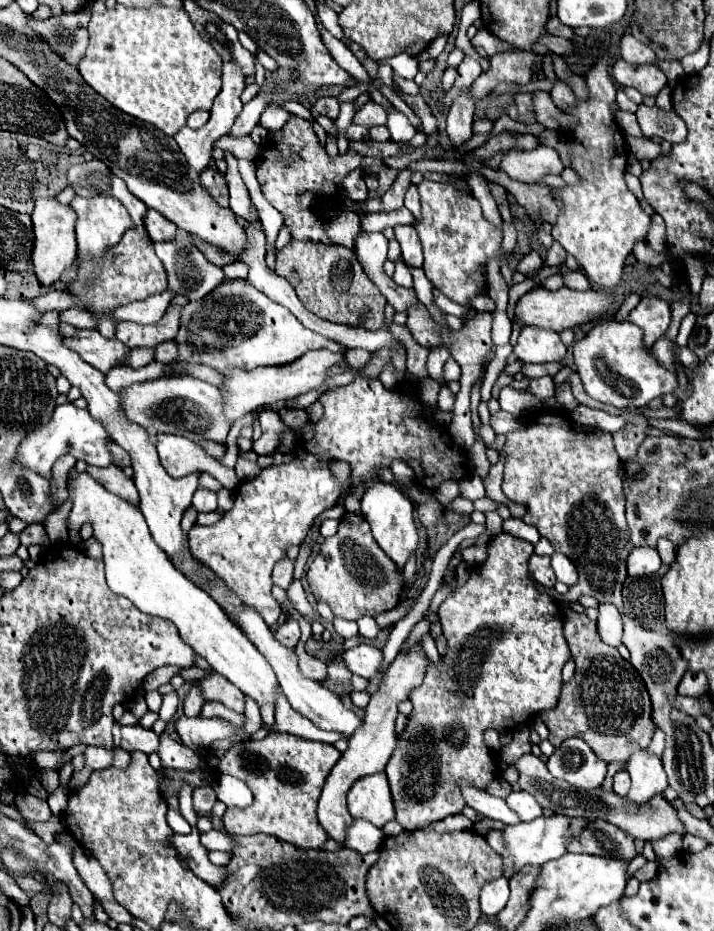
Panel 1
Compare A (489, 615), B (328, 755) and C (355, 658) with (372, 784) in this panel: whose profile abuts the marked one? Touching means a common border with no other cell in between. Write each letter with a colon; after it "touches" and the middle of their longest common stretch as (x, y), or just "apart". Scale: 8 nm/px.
A: touches (391, 793)
B: apart
C: apart

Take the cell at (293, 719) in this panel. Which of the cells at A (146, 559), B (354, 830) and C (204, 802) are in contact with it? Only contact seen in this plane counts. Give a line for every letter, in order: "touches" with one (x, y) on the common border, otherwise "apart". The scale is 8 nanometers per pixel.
A: touches (277, 696)
B: apart
C: apart

